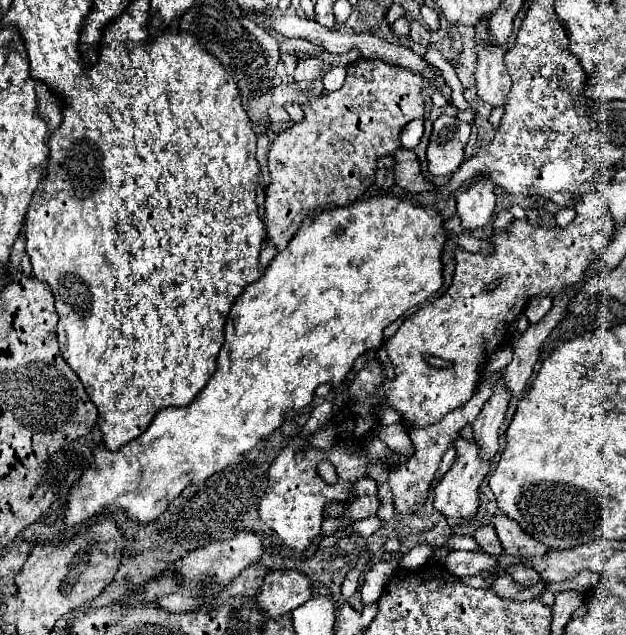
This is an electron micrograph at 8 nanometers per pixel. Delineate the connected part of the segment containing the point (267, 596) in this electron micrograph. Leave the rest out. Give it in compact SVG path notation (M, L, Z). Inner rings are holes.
M271 569L265 575L263 589L257 593L259 609L271 619L283 617L313 597L313 583L305 573Z

